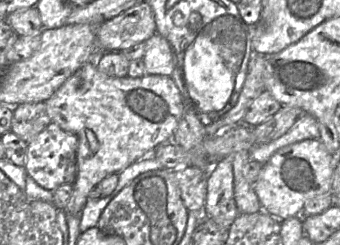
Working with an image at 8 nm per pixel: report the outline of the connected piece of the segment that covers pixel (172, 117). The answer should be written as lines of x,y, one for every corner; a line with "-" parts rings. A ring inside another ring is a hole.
94,61
83,65
70,76
60,88
45,101
52,123
65,132
75,135
77,147
77,175
73,193
64,212
66,215
80,214
89,193
108,175
117,173
149,156
158,146
170,141
182,117
184,99
173,79
168,76
144,74
140,78
114,78
100,72

